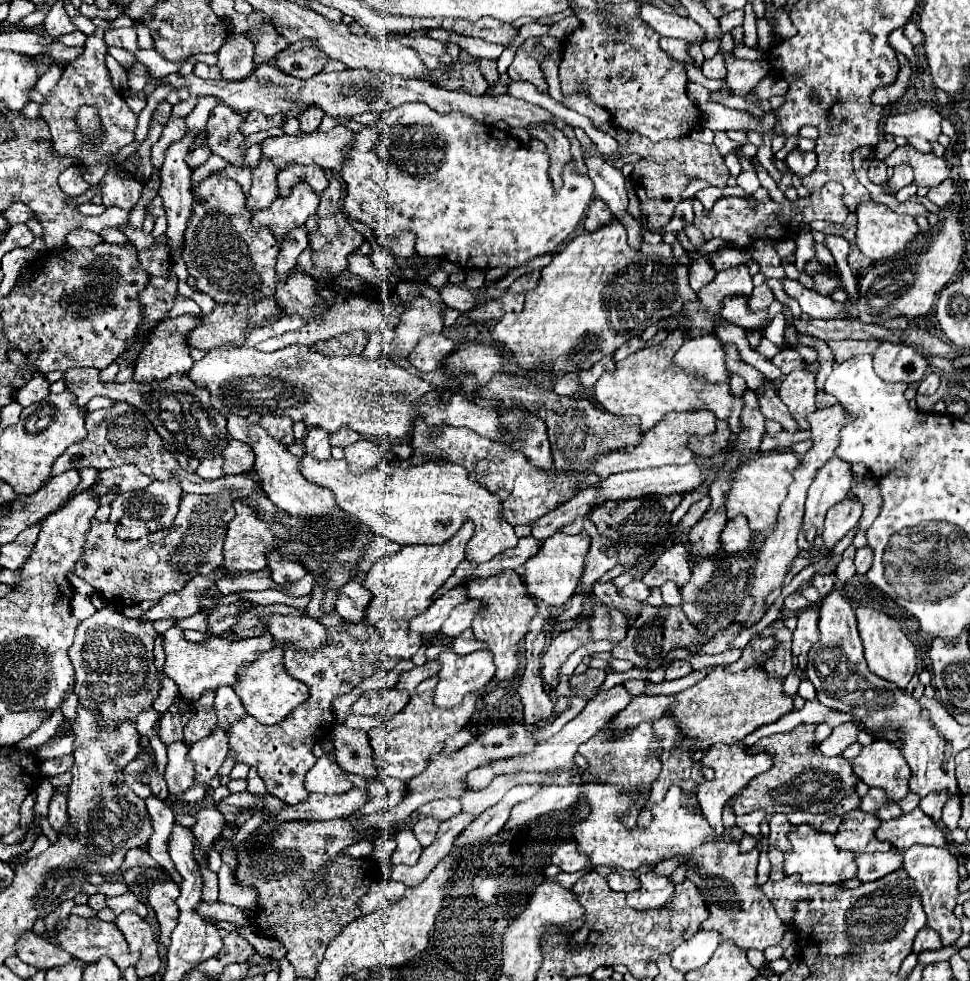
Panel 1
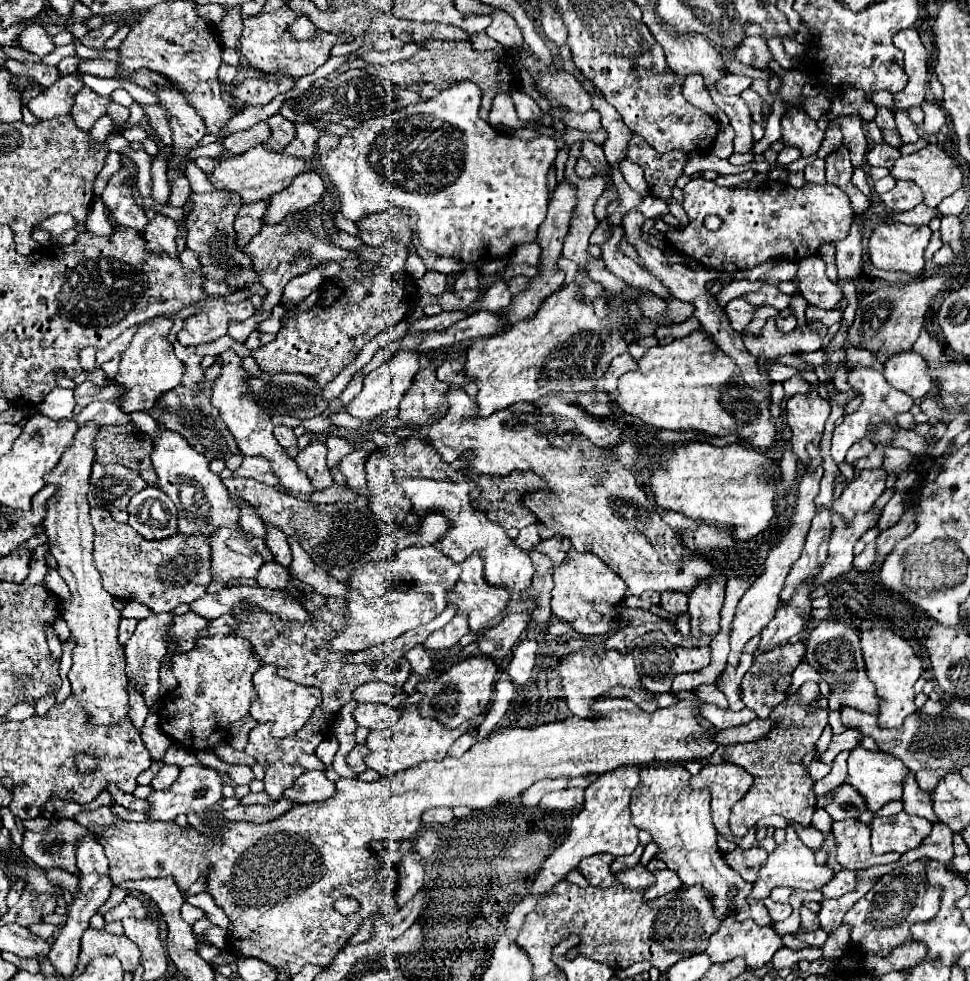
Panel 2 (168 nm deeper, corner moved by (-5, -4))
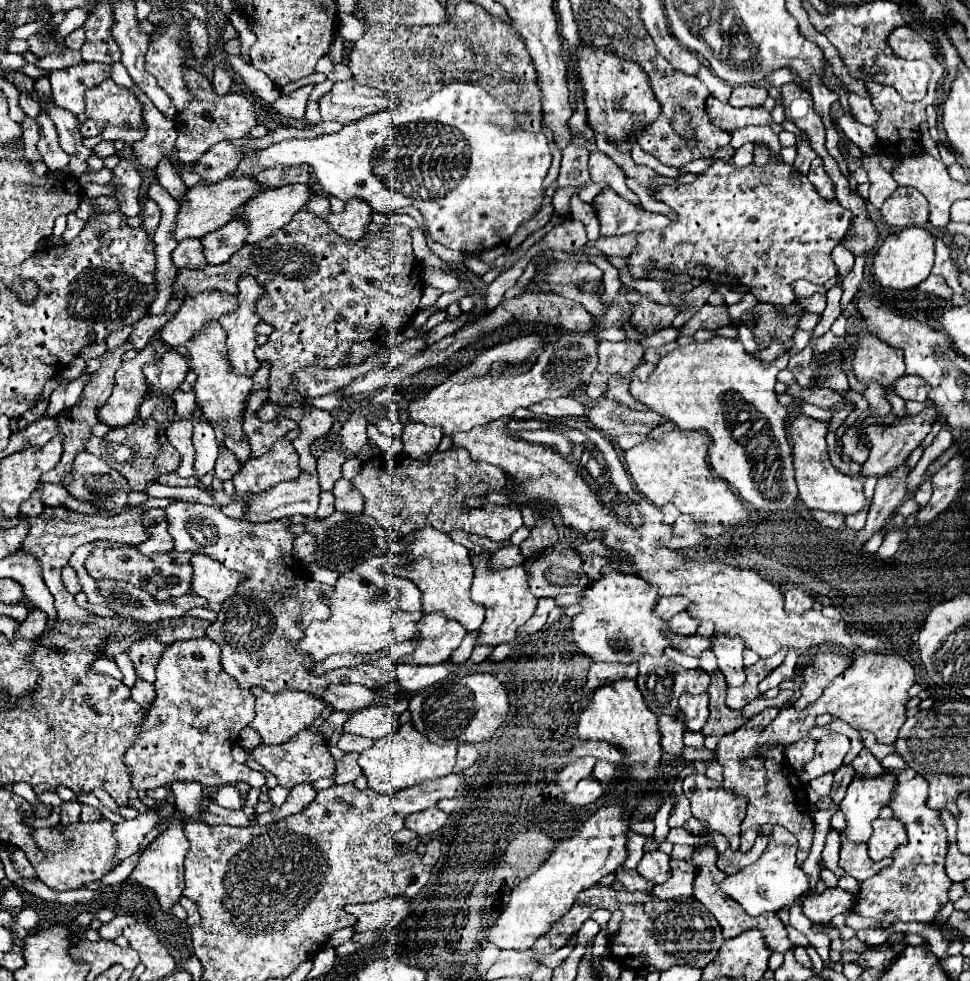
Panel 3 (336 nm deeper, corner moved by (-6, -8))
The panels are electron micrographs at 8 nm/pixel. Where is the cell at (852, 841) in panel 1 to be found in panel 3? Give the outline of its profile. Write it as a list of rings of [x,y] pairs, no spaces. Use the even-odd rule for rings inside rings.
[[[840,832],[840,868],[850,874],[852,878],[856,878],[858,882],[864,882],[868,878],[872,878],[874,874],[878,874],[882,868],[892,864],[892,858],[880,860],[880,862],[872,862],[872,858],[868,856],[868,846],[866,844],[858,844],[858,842],[850,842],[848,838],[842,838]]]

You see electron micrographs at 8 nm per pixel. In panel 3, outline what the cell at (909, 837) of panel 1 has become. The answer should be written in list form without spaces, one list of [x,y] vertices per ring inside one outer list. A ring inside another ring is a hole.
[[[896,818],[890,820],[874,820],[872,822],[872,836],[868,840],[868,854],[874,862],[892,856],[898,846],[906,842],[906,828]]]

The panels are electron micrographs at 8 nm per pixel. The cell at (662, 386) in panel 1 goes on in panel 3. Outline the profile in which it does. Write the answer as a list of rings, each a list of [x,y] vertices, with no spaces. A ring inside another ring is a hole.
[[[797,329],[793,336],[794,345],[788,353],[778,356],[772,362],[762,362],[758,358],[750,358],[742,342],[714,336],[706,342],[692,342],[684,348],[676,348],[656,364],[654,372],[648,380],[638,380],[636,376],[630,382],[630,394],[646,404],[650,410],[660,416],[672,420],[680,430],[708,430],[712,438],[712,446],[708,450],[710,466],[718,478],[724,478],[734,486],[734,490],[754,508],[758,510],[786,510],[798,496],[794,468],[792,468],[792,448],[788,444],[786,434],[786,408],[776,400],[774,384],[780,370],[786,368],[791,354],[796,354],[805,348],[810,341],[812,332]]]

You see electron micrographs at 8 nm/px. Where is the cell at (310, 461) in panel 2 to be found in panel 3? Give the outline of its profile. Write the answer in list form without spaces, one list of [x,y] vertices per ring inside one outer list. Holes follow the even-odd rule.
[[[300,472],[294,482],[282,482],[268,492],[248,500],[248,520],[268,522],[274,518],[292,518],[294,514],[314,516],[318,510],[318,472]]]

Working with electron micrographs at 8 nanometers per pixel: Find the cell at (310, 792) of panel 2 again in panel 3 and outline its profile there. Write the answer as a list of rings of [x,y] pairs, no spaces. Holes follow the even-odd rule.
[[[308,782],[298,784],[298,786],[294,786],[294,790],[290,790],[290,794],[288,794],[288,798],[286,798],[286,802],[282,806],[276,806],[266,814],[256,816],[256,820],[258,820],[258,824],[280,822],[280,820],[284,820],[284,818],[288,818],[292,814],[298,814],[306,806],[310,806],[310,802],[314,798],[316,798],[316,790],[312,788],[312,784],[308,784]]]

